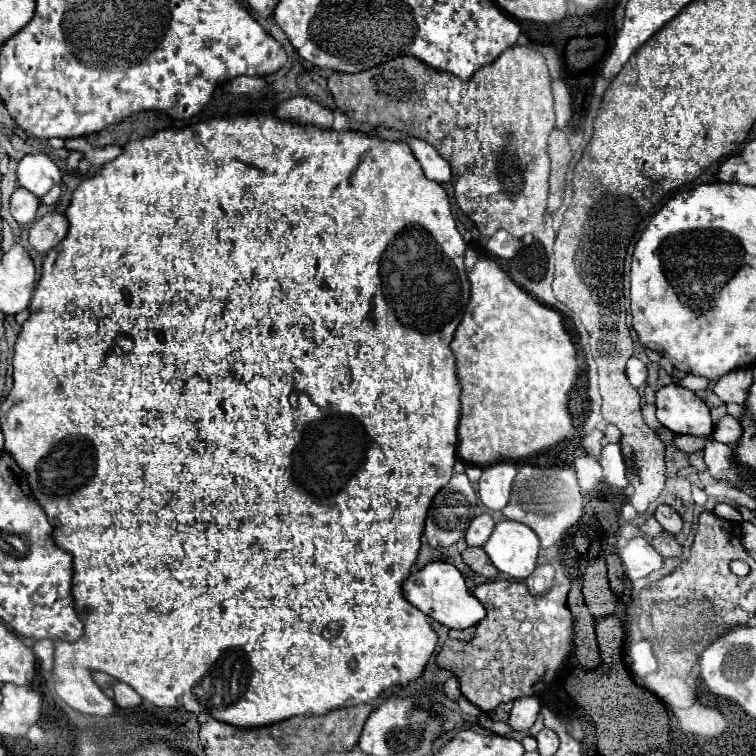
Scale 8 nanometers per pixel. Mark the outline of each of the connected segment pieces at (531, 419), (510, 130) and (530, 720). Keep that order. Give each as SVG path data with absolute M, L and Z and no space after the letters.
M484 256L476 262L470 270L470 284L470 304L452 342L462 384L458 454L464 462L478 466L520 460L572 434L574 428L568 412L568 392L576 380L576 348L570 334L564 330L562 314L516 286L492 258Z
M514 44L512 48L508 48L508 52L502 52L500 58L496 58L496 62L486 64L484 68L480 68L480 72L476 72L470 80L460 80L452 74L434 70L430 66L424 66L420 60L416 60L414 56L398 56L390 62L384 62L376 68L358 72L358 74L340 74L334 72L328 78L328 90L332 92L332 98L336 102L336 106L342 110L342 114L346 114L350 120L356 122L364 122L364 124L372 124L372 126L386 126L386 128L394 128L394 130L404 130L416 138L422 138L424 142L432 144L452 166L452 186L454 186L454 196L458 200L458 206L462 208L464 214L468 214L468 218L472 218L480 230L480 234L484 236L492 236L496 230L504 228L508 230L514 238L522 238L526 234L532 234L536 230L544 228L544 212L546 212L546 194L548 194L548 176L550 176L550 160L548 160L548 136L554 128L554 100L552 100L552 90L550 90L550 74L546 68L546 60L540 52L528 48L528 46L520 46Z
M536 696L518 698L510 710L510 726L516 732L526 732L534 726L540 712L540 700Z

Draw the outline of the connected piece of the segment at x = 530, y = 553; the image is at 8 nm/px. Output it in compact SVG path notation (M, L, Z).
M512 520L498 522L484 544L484 552L492 564L516 580L524 580L536 568L538 550L538 536L522 522Z

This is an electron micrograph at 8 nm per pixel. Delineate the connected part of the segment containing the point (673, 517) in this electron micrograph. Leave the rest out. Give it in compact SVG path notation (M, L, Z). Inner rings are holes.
M660 504L660 506L656 508L654 516L656 516L656 520L660 522L660 526L662 526L666 532L678 534L678 532L682 530L682 518L678 516L678 512L676 512L674 508Z

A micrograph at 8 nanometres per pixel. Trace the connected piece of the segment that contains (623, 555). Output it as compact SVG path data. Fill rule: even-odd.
M634 536L626 540L620 546L618 556L630 580L644 578L662 566L662 556L650 546L650 542L644 536Z

